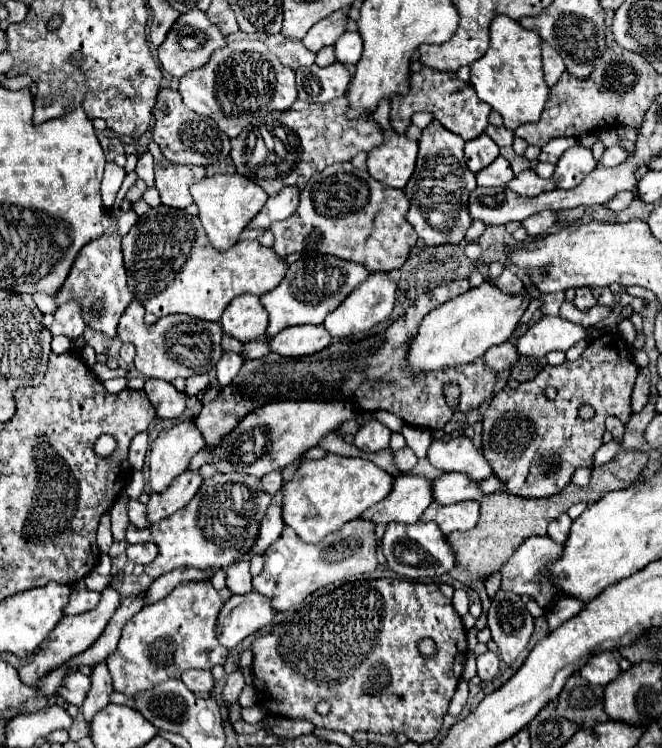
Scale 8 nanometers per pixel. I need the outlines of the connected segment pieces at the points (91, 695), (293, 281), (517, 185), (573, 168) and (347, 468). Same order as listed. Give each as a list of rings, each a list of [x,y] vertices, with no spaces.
[[[98,663],[92,667],[90,681],[92,681],[92,687],[86,695],[86,701],[82,703],[82,713],[86,721],[90,721],[100,709],[108,705],[108,697],[114,691],[110,685],[110,673],[106,669],[106,663]]]
[[[314,257],[314,259],[300,259],[294,261],[286,273],[286,277],[282,279],[282,283],[268,291],[266,295],[260,297],[260,303],[264,305],[270,321],[268,321],[268,337],[274,337],[276,333],[280,333],[286,327],[292,325],[322,325],[326,315],[332,313],[344,299],[346,295],[360,285],[366,277],[370,275],[370,271],[366,271],[366,267],[362,267],[360,263],[354,261],[344,261],[338,257]]]
[[[528,169],[528,171],[522,171],[518,177],[514,177],[514,181],[510,181],[508,187],[510,187],[514,193],[518,193],[518,195],[536,197],[536,195],[540,195],[540,193],[544,193],[544,191],[554,189],[554,181],[542,179],[542,177],[538,177],[532,169]]]
[[[574,145],[570,147],[558,161],[554,171],[554,181],[558,189],[572,189],[576,187],[592,169],[596,167],[596,159],[592,157],[592,151]]]
[[[328,453],[324,459],[304,461],[296,469],[294,477],[282,485],[282,519],[288,527],[296,531],[296,535],[302,541],[314,543],[326,537],[328,533],[338,531],[344,523],[358,519],[370,505],[382,501],[390,493],[390,489],[392,489],[392,477],[380,467],[376,467],[372,461],[360,457],[338,457]]]

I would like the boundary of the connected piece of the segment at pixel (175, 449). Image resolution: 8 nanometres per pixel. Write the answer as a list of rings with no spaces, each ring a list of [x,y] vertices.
[[[184,419],[172,429],[166,429],[150,447],[150,487],[160,493],[170,485],[174,477],[188,469],[190,459],[206,447],[206,441],[198,429],[194,429],[194,419]]]

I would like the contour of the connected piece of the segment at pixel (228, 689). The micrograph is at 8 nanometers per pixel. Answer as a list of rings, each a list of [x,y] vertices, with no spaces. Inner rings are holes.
[[[236,669],[234,673],[230,673],[228,683],[226,683],[226,687],[224,687],[224,693],[222,693],[222,695],[224,695],[224,703],[230,705],[230,703],[238,701],[238,695],[240,695],[242,687],[244,687],[244,675],[242,675],[240,669]]]

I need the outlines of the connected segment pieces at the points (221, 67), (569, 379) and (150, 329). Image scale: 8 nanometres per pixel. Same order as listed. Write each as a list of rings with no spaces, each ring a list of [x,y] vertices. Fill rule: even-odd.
[[[250,39],[228,41],[228,45],[214,53],[202,69],[184,75],[178,91],[190,109],[212,117],[230,139],[256,119],[272,111],[290,109],[296,101],[294,71],[284,67],[262,41]]]
[[[618,331],[602,333],[600,337],[592,339],[586,351],[576,361],[564,361],[562,365],[546,365],[536,379],[528,383],[520,383],[516,389],[504,387],[492,399],[488,411],[484,413],[484,431],[482,431],[482,455],[492,467],[492,473],[504,483],[506,493],[518,497],[552,497],[560,493],[572,479],[578,467],[594,467],[594,453],[602,447],[602,435],[606,431],[604,419],[606,415],[614,415],[628,423],[632,409],[630,409],[630,395],[638,375],[638,367],[630,361],[630,351]],[[546,387],[556,389],[556,397],[548,399],[544,395]],[[580,405],[592,405],[596,415],[590,421],[580,419],[578,409]]]
[[[132,301],[126,311],[120,317],[120,325],[118,325],[118,337],[122,341],[130,341],[136,347],[136,359],[134,365],[136,369],[146,377],[154,377],[154,379],[164,379],[164,381],[172,381],[176,377],[190,377],[194,373],[206,373],[210,365],[210,357],[212,357],[212,347],[216,343],[216,363],[222,357],[222,347],[220,347],[220,339],[222,339],[222,329],[218,323],[210,323],[204,319],[196,319],[190,315],[166,315],[162,319],[158,319],[154,325],[144,323],[144,307],[140,301]],[[180,335],[188,335],[192,339],[192,347],[180,343]]]

